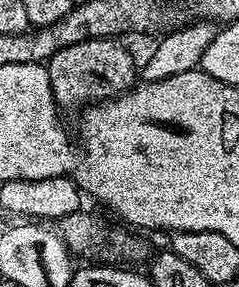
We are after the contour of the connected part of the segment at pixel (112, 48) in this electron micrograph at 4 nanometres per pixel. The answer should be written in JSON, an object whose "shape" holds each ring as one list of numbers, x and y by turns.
{"shape":[[114,37,88,38,85,42,61,48,46,62,57,106,65,110,75,106,81,108,127,93,136,85,139,78,137,62,135,66,134,56,119,42,122,41]]}

